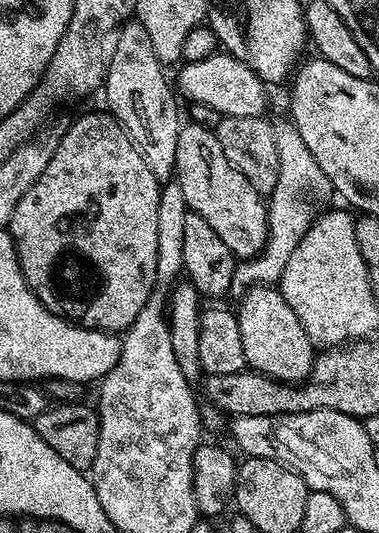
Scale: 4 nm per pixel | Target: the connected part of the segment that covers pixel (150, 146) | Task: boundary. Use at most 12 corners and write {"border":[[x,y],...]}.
{"border":[[139,20],[115,34],[102,94],[156,180],[176,173],[178,97]]}

